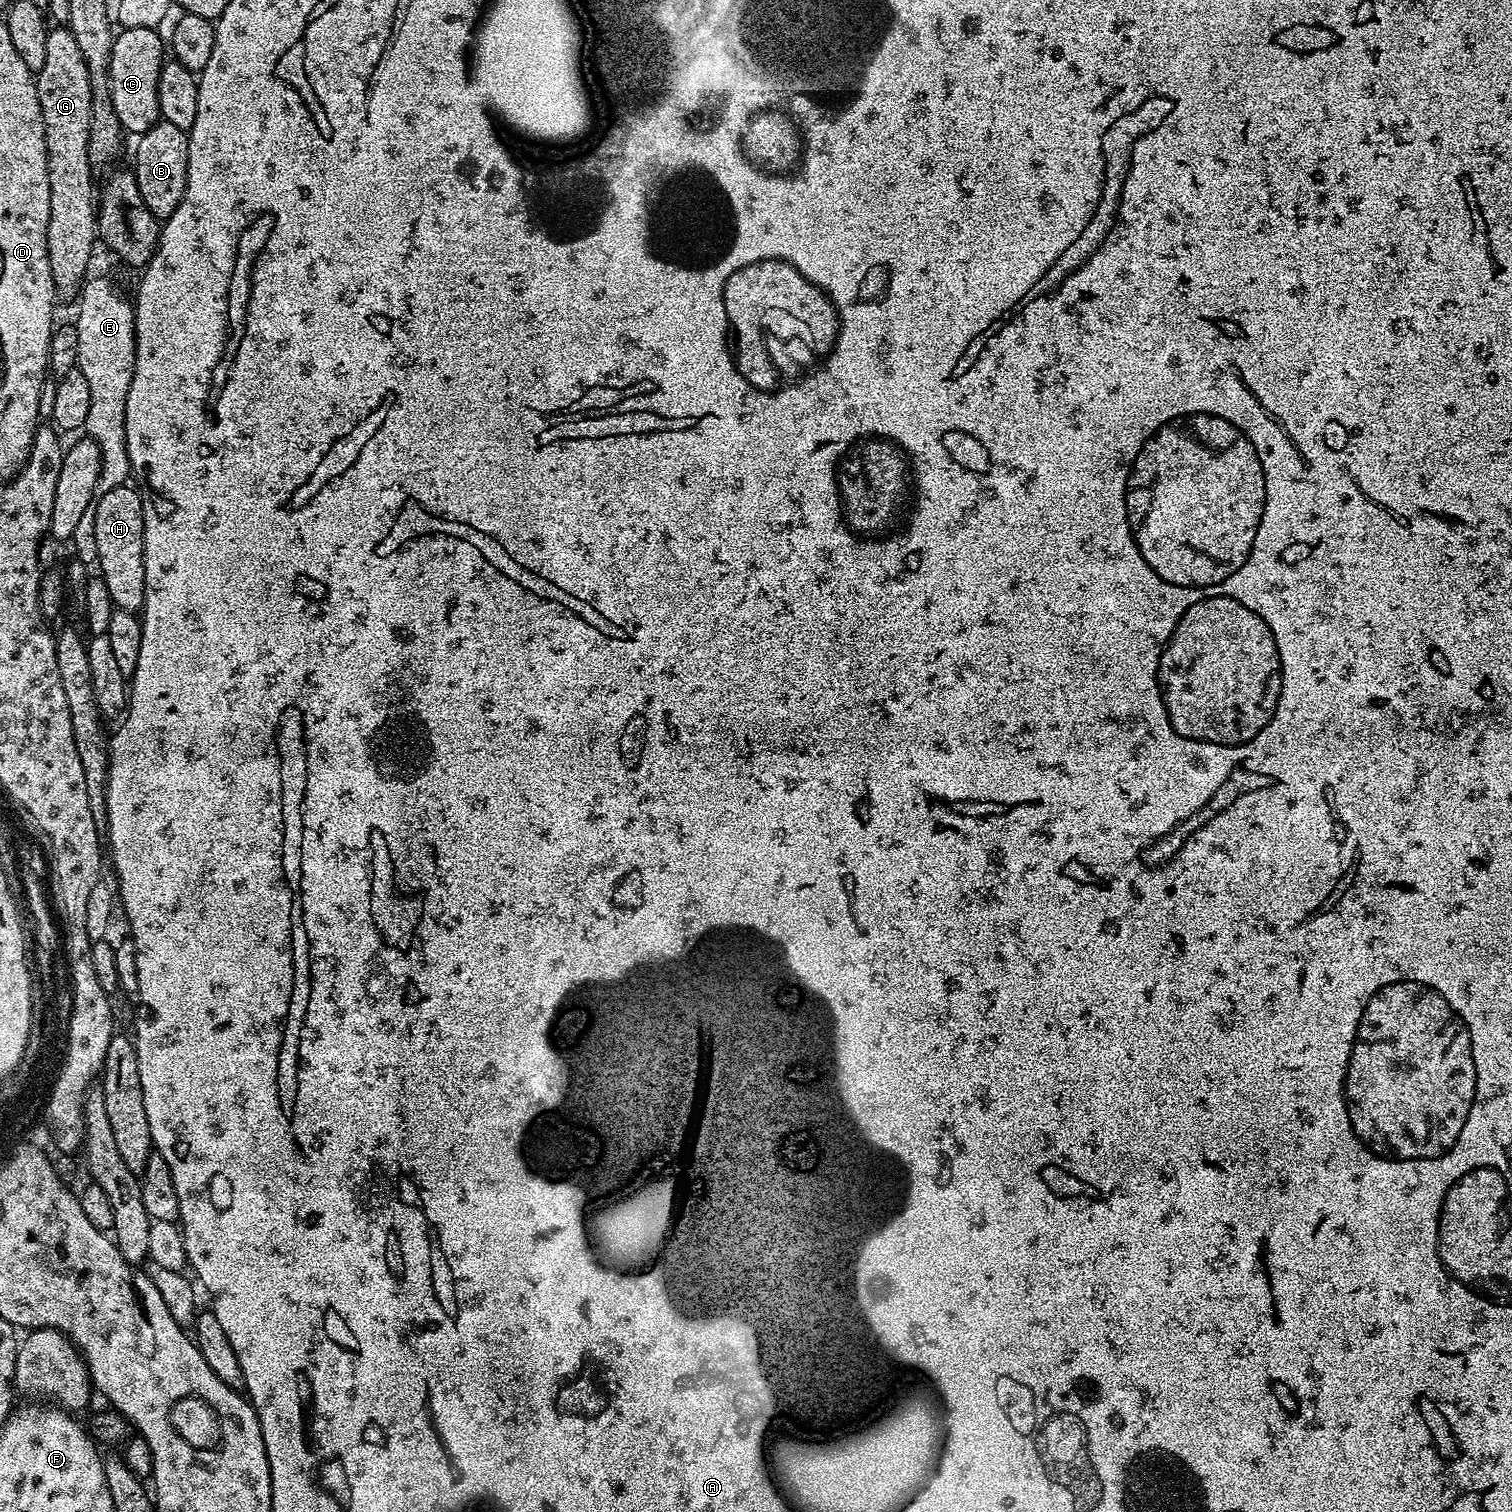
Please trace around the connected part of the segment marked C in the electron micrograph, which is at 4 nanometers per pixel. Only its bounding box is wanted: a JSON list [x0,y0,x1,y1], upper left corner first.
[108,28,166,134]

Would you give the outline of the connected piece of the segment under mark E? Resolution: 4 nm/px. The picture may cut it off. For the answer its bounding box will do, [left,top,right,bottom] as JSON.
[74,276,136,497]

